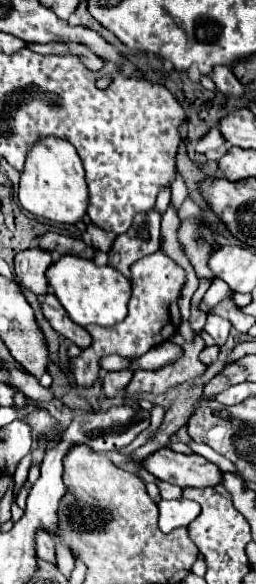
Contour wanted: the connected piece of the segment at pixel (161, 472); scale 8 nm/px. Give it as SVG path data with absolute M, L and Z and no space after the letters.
M171 448L155 450L155 454L151 454L147 462L141 462L141 466L159 480L177 484L181 488L217 486L221 482L221 470L213 462L197 454L185 456L173 452Z

